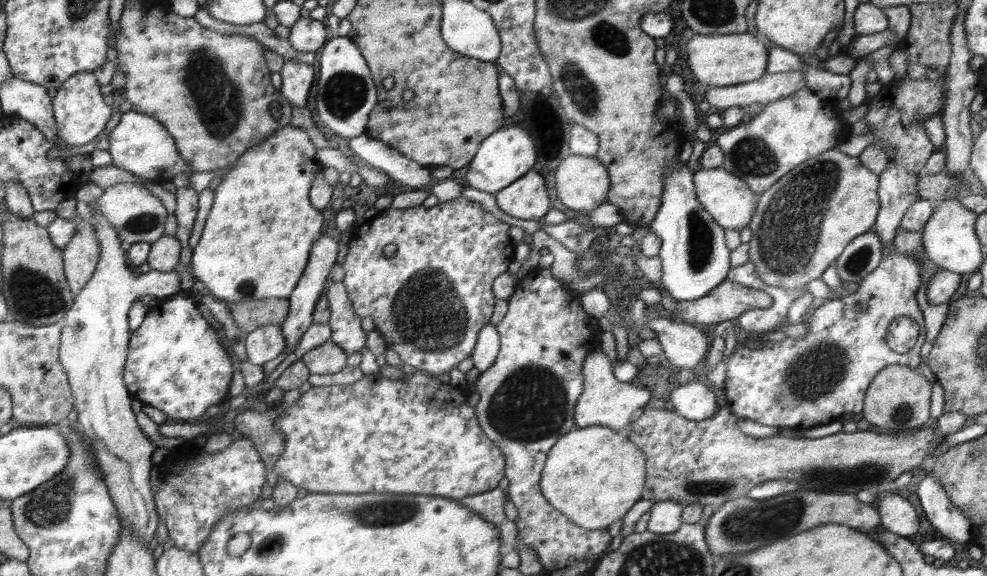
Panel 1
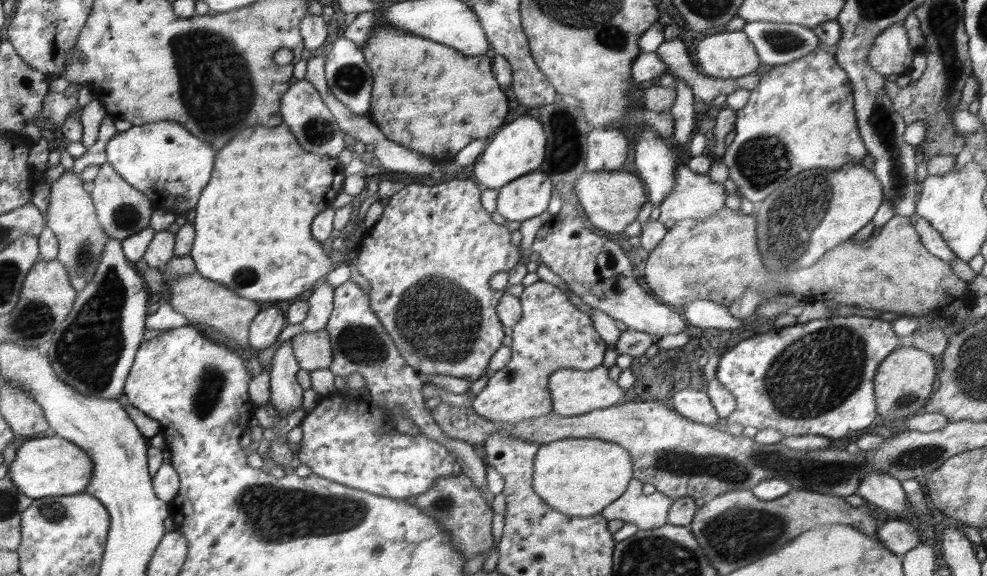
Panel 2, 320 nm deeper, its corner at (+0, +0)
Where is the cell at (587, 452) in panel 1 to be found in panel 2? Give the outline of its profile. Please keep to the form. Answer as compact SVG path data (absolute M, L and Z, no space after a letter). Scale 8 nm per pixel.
M566 438L540 445L533 466L533 490L562 514L589 517L602 512L633 478L629 452L618 443L598 438Z

